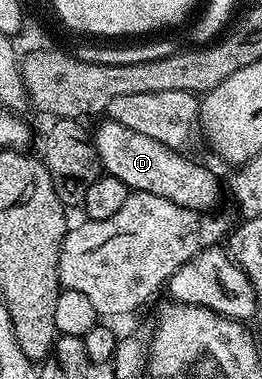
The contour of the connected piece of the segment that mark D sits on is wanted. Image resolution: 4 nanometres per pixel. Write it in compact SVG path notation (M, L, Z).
M105 118L100 121L97 132L92 133L93 145L97 157L101 160L102 169L108 175L119 178L127 187L135 192L155 194L159 198L167 198L167 202L175 202L175 206L183 206L189 210L208 212L216 209L216 204L223 196L223 184L209 168L180 156L178 149L163 146L163 142L155 142L155 138L147 138L147 134L139 134L135 130L127 130L119 122Z

